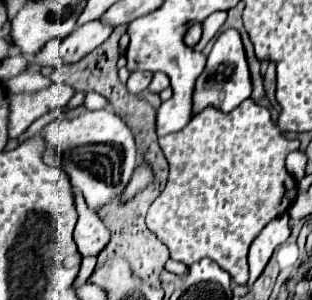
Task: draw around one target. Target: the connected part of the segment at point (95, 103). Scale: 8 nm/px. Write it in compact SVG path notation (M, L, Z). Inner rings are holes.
M87 92L83 105L87 110L99 110L109 108L108 100L96 92Z

